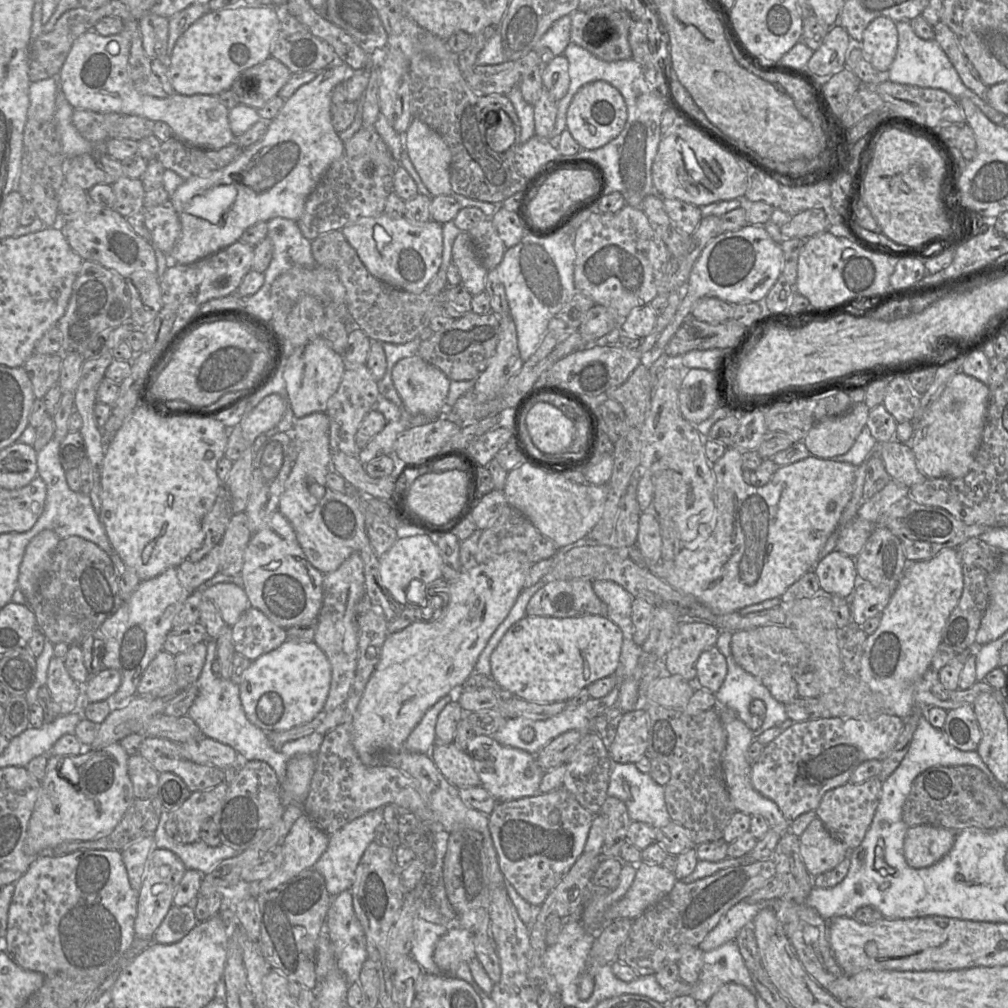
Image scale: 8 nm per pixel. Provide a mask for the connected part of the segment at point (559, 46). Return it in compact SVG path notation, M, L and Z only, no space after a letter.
M570 15L563 16L553 23L532 49L539 54L540 64L546 65L555 56L563 55L571 43L570 30Z

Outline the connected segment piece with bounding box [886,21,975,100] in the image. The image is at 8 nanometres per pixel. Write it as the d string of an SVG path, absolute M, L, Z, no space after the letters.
M910 21L896 22L898 46L895 58L886 74L886 78L894 83L917 86L921 88L936 88L949 93L957 100L974 99L975 93L965 86L951 61L934 40L919 38Z

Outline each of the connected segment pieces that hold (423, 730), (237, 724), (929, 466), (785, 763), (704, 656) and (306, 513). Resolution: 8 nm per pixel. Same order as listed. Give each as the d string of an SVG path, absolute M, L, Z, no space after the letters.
M448 694L436 702L418 722L414 730L404 742L404 749L415 753L430 754L436 741L435 727L437 718L443 708L452 702L455 694Z
M216 640L205 642L207 655L201 673L195 682L198 687L198 695L191 705L188 716L192 718L202 733L211 739L232 747L238 755L247 760L266 762L275 772L282 784L286 778L287 762L299 754L318 754L323 742L323 735L313 733L299 739L288 741L280 750L275 750L269 743L267 732L251 723L241 704L239 685L233 681L223 680L212 672L211 664L217 659Z
M958 372L918 424L910 441L916 465L927 478L962 478L968 474L982 440L989 387Z
M882 714L876 718L818 718L795 722L778 737L765 745L758 760L751 764L751 782L755 790L774 801L785 819L792 822L800 815L815 811L824 794L850 780L856 767L870 759L882 761L894 748L905 719Z
M712 646L700 654L696 671L696 686L716 693L727 674L725 657L715 646Z
M314 412L297 418L294 426L295 445L298 456L284 484L278 511L286 517L296 535L296 539L310 564L322 574L335 571L353 552L358 551L366 537L364 515L350 494L331 490L326 484L326 476L335 471L331 462L329 444L329 418L325 412Z

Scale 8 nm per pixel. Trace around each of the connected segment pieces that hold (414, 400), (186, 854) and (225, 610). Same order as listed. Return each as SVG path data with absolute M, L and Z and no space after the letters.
M414 355L399 360L391 376L410 413L426 417L437 417L442 413L451 380L437 367Z
M163 810L153 834L155 846L176 854L187 869L196 870L202 875L208 874L223 860L235 857L240 853L223 844L215 847L209 846L200 839L188 844L172 839L165 831L168 812Z
M233 583L203 588L202 600L211 600L219 609L223 622L230 627L251 607L244 589Z

